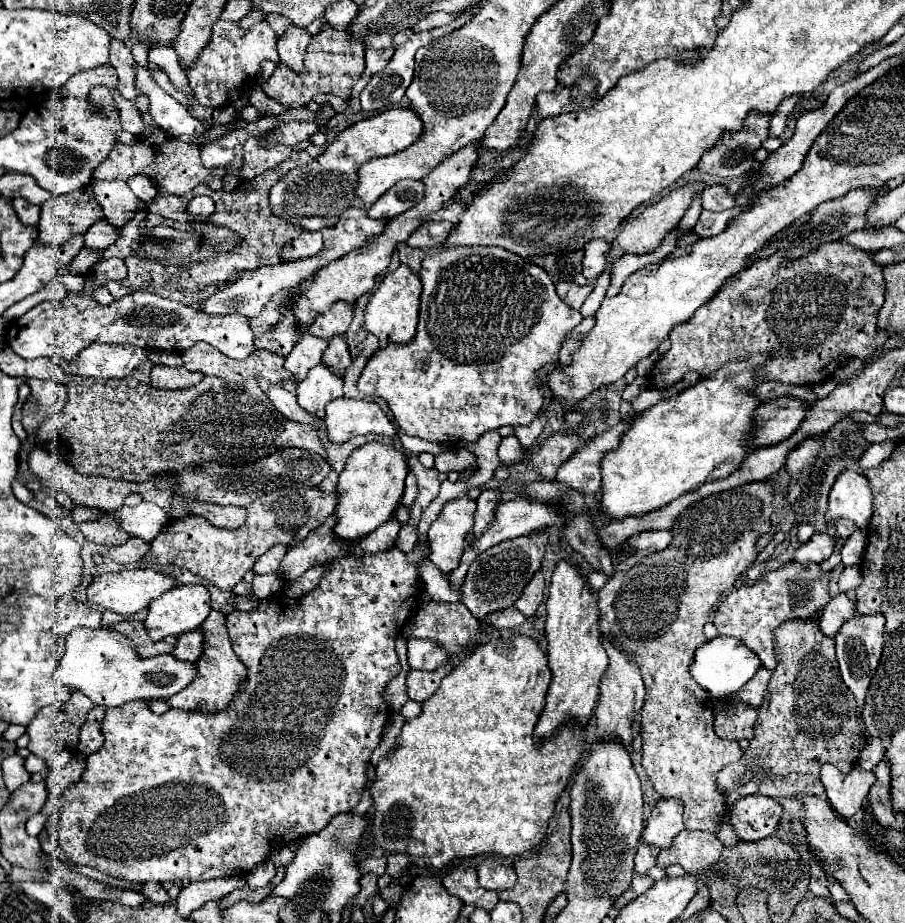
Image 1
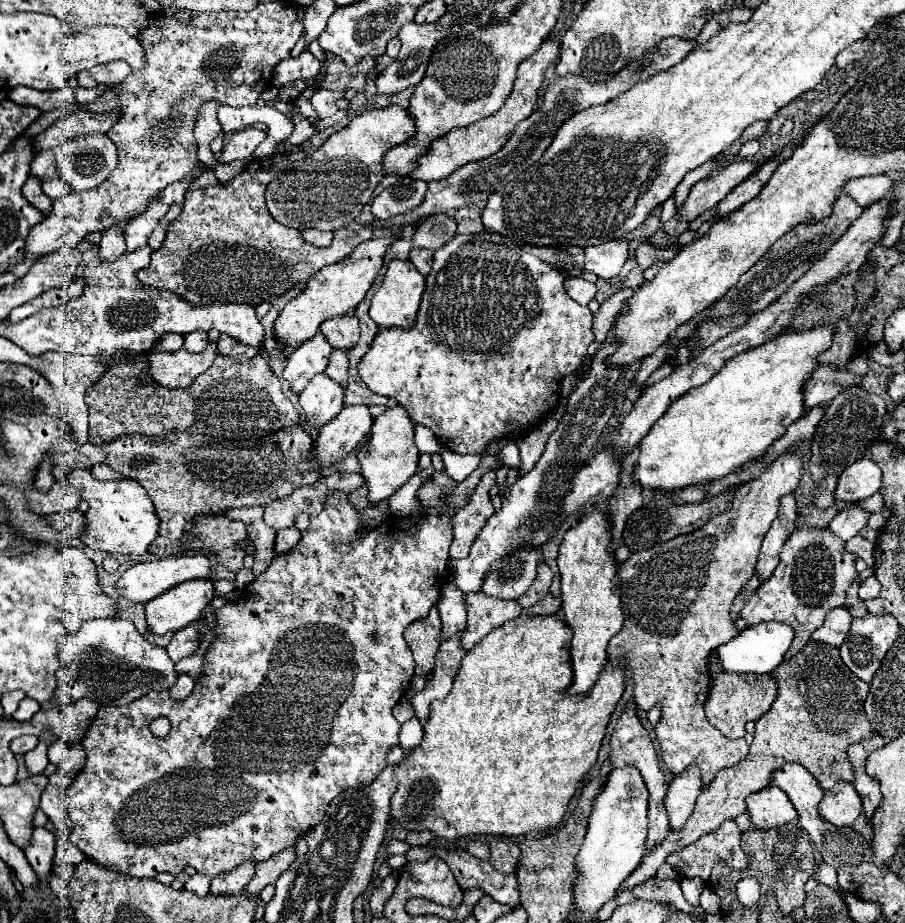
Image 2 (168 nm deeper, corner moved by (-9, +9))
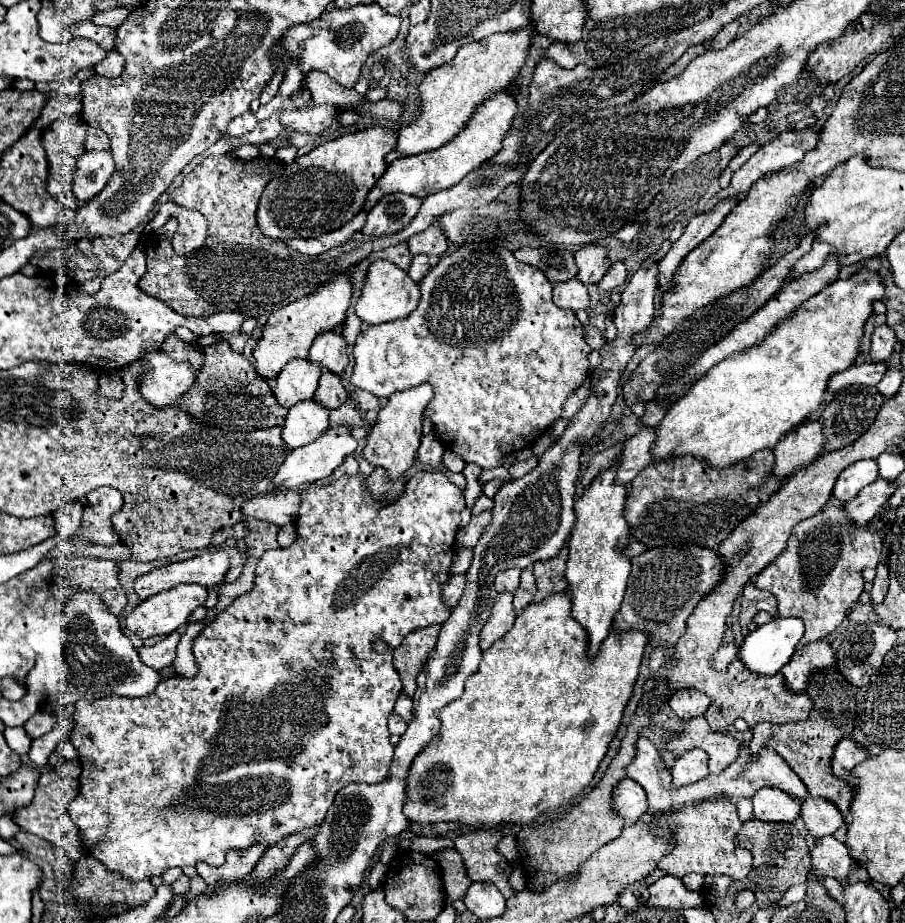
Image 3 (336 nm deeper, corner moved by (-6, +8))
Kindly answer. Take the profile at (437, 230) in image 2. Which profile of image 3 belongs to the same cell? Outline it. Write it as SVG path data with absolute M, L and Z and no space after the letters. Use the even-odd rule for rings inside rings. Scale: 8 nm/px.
M438 223L430 225L428 229L412 235L408 239L408 249L412 255L444 255L446 249L448 249L448 239L446 235L442 233L442 227Z

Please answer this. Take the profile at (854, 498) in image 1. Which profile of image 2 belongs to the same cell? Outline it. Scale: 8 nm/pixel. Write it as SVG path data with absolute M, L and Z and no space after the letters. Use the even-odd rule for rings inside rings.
M863 456L841 472L835 488L835 500L855 504L873 496L879 488L881 468L869 456Z

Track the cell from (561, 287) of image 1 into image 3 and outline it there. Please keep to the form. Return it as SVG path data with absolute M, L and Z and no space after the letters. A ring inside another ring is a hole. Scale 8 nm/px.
M570 279L570 281L564 281L562 285L554 285L552 299L562 309L580 311L580 309L588 309L590 307L588 289L578 279Z

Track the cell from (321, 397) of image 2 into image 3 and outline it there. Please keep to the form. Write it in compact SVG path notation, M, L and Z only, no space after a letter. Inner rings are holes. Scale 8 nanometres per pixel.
M314 399L300 401L298 405L290 407L282 439L290 449L302 447L310 441L314 441L330 423L328 423L330 409L322 409Z

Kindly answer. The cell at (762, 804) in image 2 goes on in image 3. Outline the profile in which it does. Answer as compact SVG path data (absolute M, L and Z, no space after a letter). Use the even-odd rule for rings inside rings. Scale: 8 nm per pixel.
M764 787L754 797L754 819L758 821L794 821L798 817L800 801L792 799L780 789Z

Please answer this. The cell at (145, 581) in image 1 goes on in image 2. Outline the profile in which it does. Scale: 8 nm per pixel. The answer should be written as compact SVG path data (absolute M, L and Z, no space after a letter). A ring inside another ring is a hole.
M185 554L185 556L175 556L175 558L161 558L161 560L153 560L153 562L139 562L135 566L131 566L117 582L117 590L121 592L121 596L125 596L131 602L149 602L157 596L161 596L163 592L171 590L173 586L187 582L187 580L197 580L197 578L211 578L213 570L211 570L211 562L207 556L203 554Z

